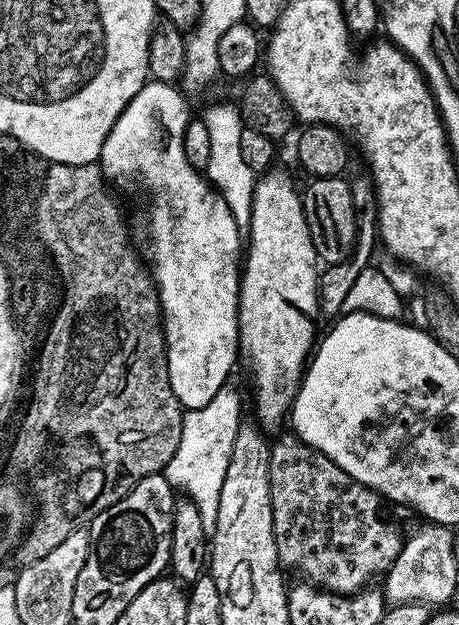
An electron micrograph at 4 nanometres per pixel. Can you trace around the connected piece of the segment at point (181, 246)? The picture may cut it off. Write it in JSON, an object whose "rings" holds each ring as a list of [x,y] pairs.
{"rings":[[[146,81],[139,89],[139,93],[135,93],[133,100],[125,106],[123,113],[115,121],[115,125],[101,150],[99,166],[110,184],[130,183],[131,186],[138,187],[149,198],[149,255],[147,254],[147,259],[151,264],[153,282],[157,285],[157,296],[161,299],[165,352],[167,353],[167,365],[169,366],[169,376],[171,377],[171,389],[175,393],[177,400],[181,402],[182,408],[193,410],[207,405],[215,397],[215,393],[219,392],[220,387],[230,382],[231,377],[229,377],[229,374],[233,371],[233,362],[239,359],[237,309],[241,298],[239,256],[243,251],[243,231],[242,228],[237,226],[235,217],[231,213],[225,198],[215,190],[213,184],[209,182],[208,178],[200,170],[188,164],[184,153],[184,133],[191,120],[191,113],[189,113],[189,103],[184,97],[186,98],[180,86],[171,83]]]}

